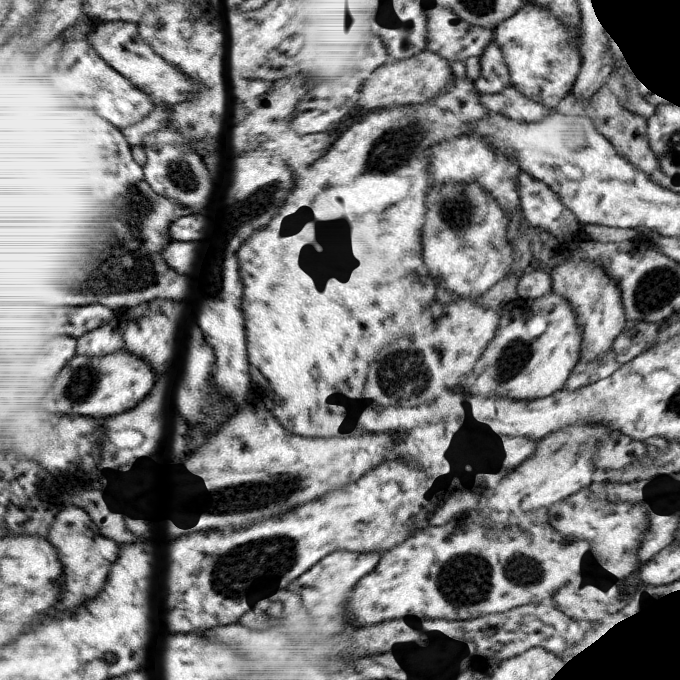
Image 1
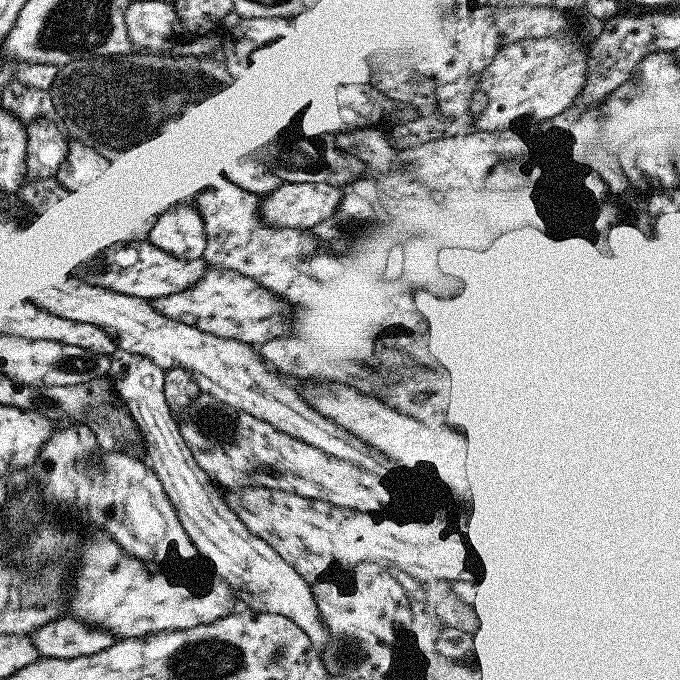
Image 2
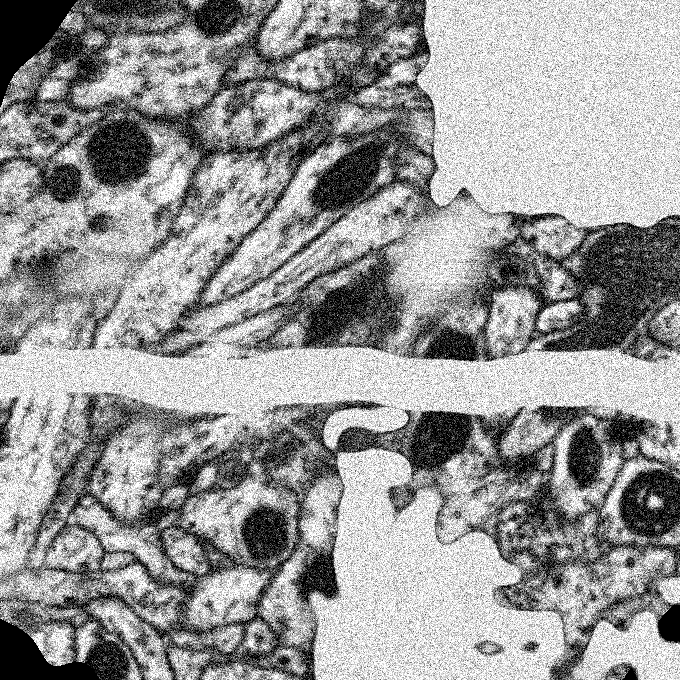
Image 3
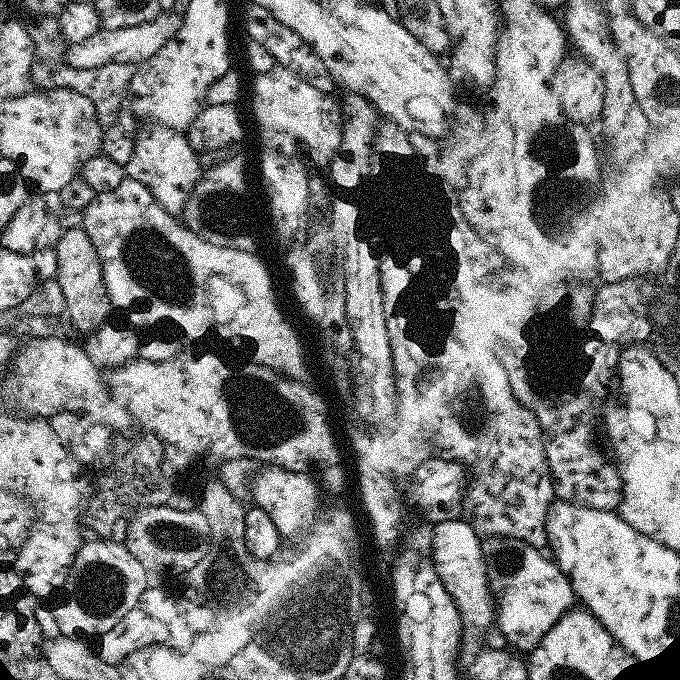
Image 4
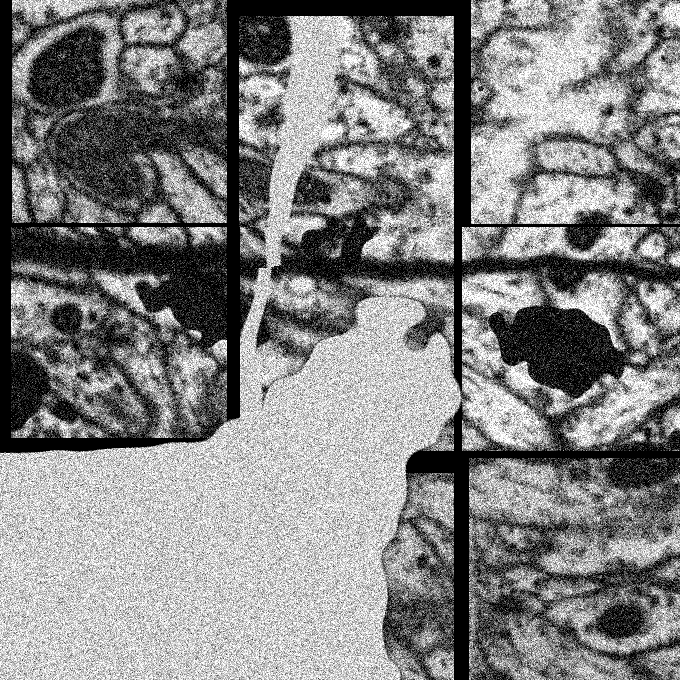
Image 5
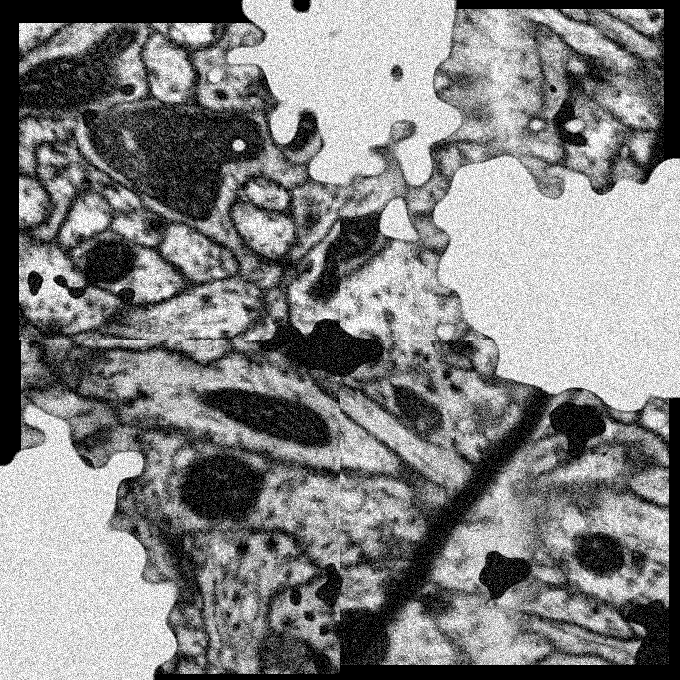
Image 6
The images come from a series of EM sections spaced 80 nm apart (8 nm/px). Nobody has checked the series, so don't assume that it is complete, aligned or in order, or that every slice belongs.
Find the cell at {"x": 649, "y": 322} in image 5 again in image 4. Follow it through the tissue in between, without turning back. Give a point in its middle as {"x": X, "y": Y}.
{"x": 216, "y": 125}

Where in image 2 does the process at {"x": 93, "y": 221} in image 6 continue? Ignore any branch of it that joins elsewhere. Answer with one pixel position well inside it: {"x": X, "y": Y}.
{"x": 46, "y": 148}

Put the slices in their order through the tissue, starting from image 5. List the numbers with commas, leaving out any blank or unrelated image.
5, 2, 3, 4, 6, 1

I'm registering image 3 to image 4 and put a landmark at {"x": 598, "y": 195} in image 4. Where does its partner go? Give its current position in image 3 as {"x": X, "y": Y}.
{"x": 92, "y": 129}

